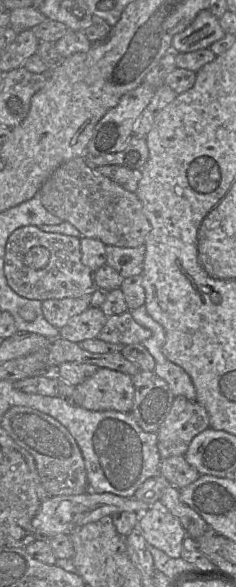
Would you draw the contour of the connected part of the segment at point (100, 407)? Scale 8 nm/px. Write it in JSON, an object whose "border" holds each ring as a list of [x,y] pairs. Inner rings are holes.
{"border":[[[97,368],[91,377],[74,387],[72,403],[91,411],[129,413],[134,403],[132,376]]]}

